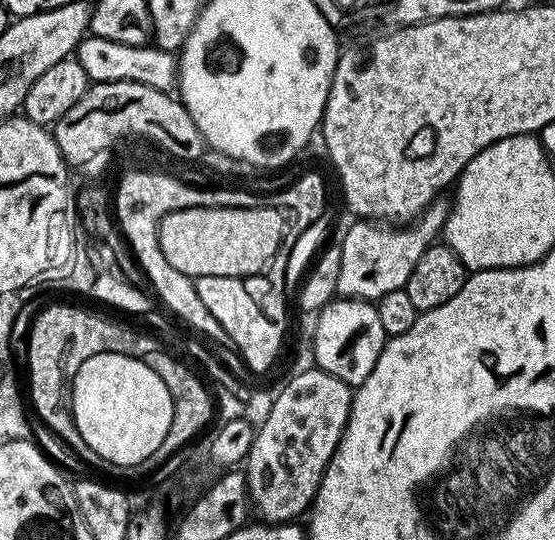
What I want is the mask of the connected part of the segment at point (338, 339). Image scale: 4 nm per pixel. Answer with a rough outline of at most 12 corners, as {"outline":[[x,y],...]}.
{"outline":[[332,299],[314,321],[314,364],[365,383],[389,340],[374,304]]}

